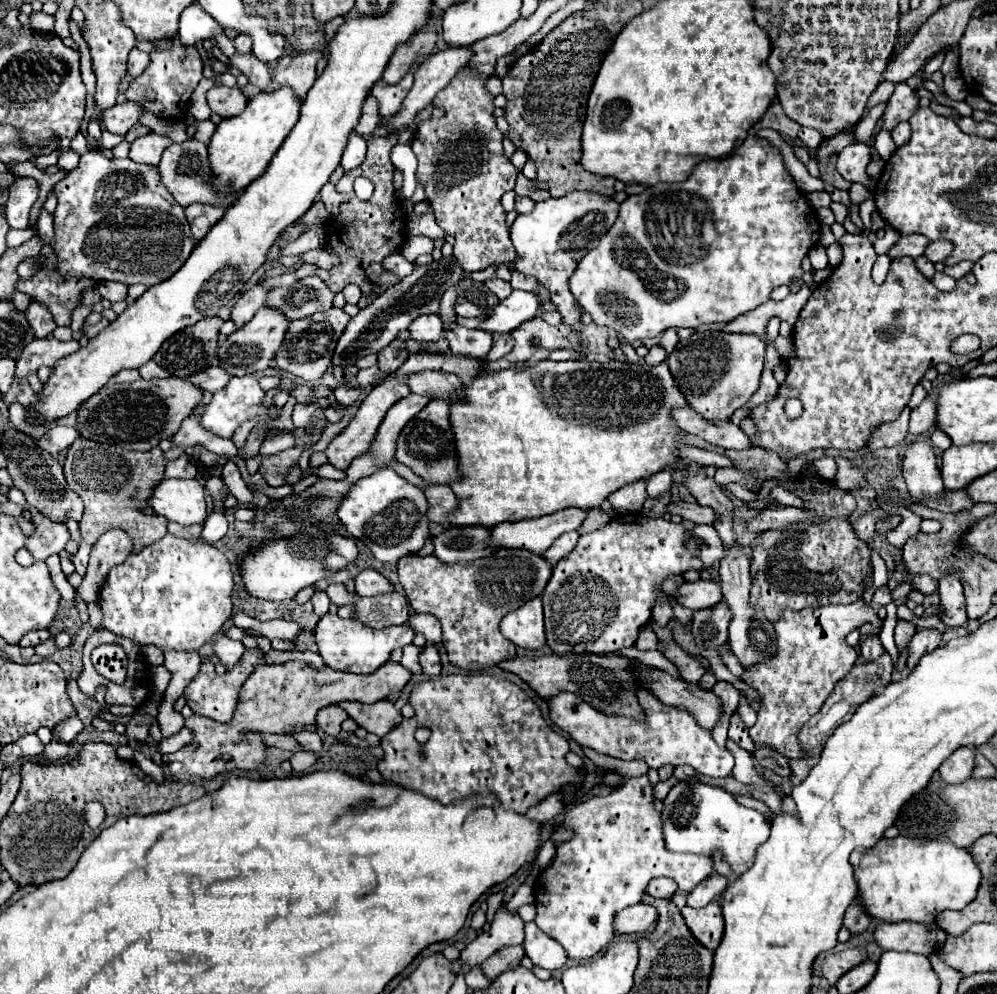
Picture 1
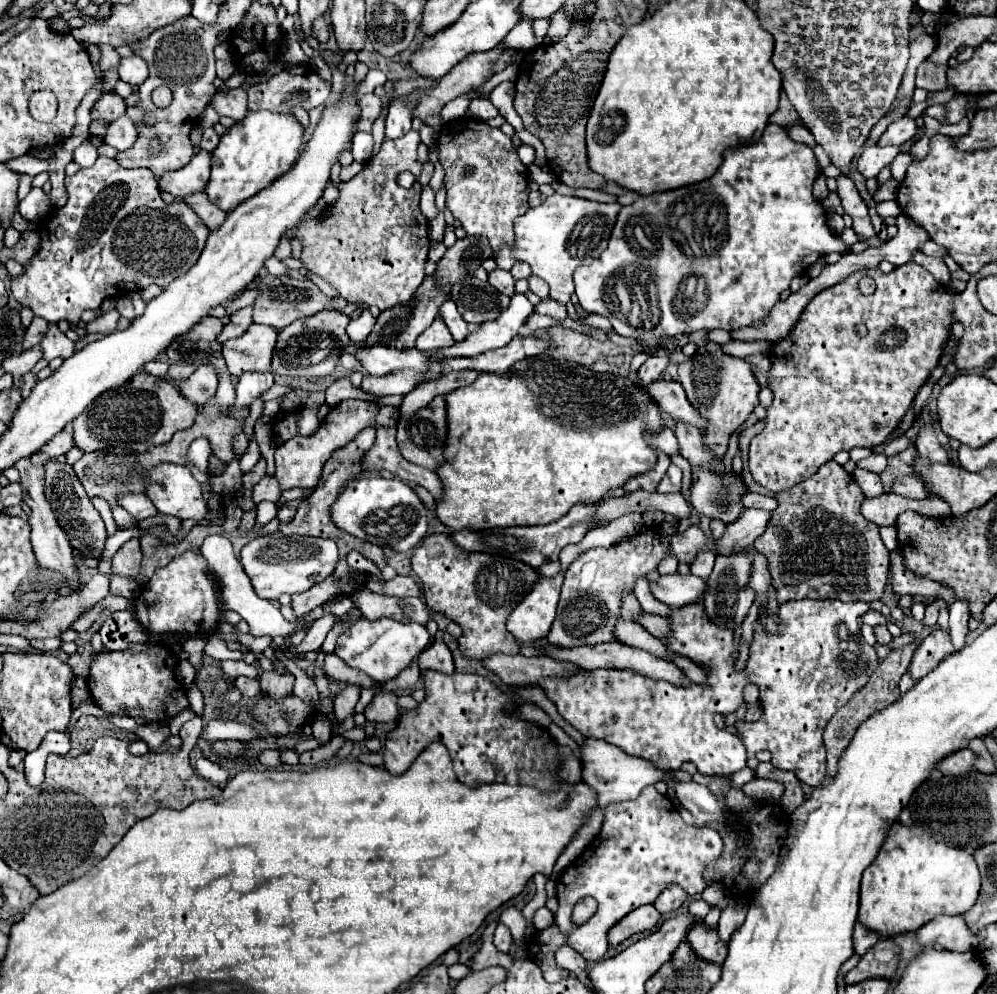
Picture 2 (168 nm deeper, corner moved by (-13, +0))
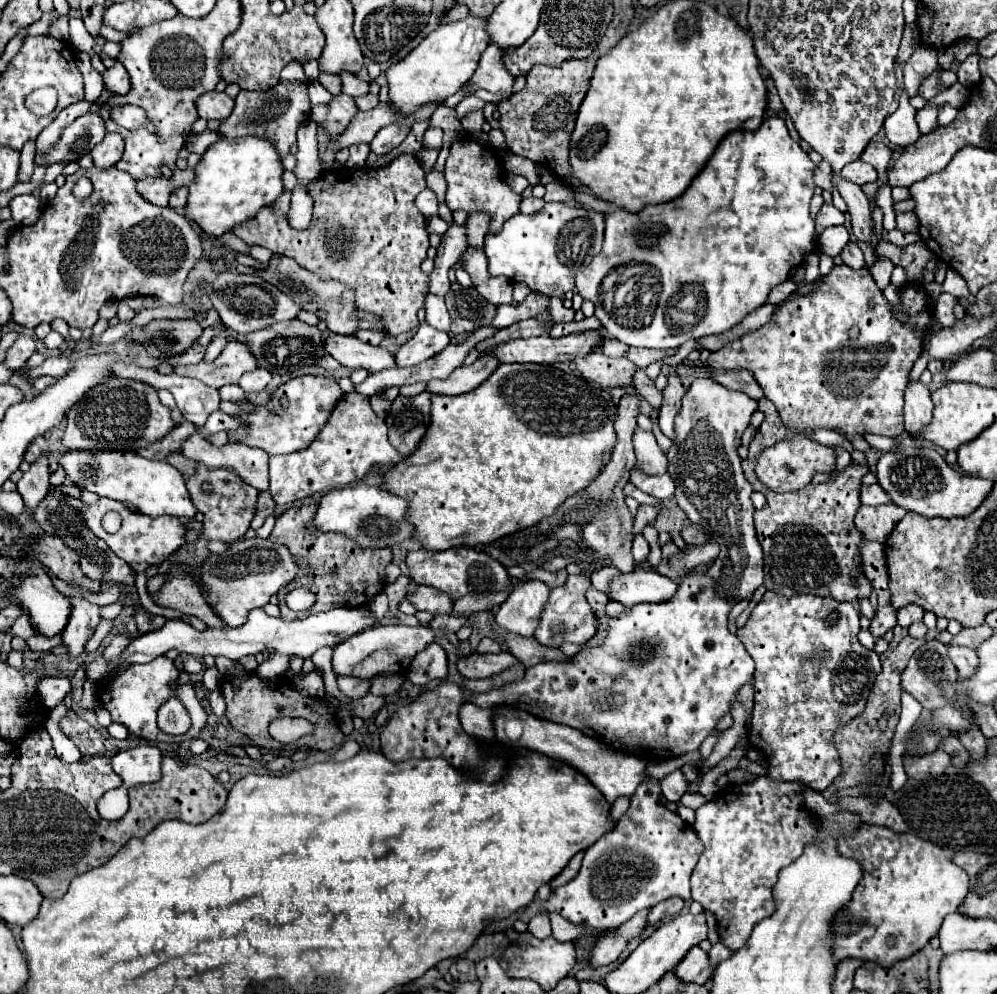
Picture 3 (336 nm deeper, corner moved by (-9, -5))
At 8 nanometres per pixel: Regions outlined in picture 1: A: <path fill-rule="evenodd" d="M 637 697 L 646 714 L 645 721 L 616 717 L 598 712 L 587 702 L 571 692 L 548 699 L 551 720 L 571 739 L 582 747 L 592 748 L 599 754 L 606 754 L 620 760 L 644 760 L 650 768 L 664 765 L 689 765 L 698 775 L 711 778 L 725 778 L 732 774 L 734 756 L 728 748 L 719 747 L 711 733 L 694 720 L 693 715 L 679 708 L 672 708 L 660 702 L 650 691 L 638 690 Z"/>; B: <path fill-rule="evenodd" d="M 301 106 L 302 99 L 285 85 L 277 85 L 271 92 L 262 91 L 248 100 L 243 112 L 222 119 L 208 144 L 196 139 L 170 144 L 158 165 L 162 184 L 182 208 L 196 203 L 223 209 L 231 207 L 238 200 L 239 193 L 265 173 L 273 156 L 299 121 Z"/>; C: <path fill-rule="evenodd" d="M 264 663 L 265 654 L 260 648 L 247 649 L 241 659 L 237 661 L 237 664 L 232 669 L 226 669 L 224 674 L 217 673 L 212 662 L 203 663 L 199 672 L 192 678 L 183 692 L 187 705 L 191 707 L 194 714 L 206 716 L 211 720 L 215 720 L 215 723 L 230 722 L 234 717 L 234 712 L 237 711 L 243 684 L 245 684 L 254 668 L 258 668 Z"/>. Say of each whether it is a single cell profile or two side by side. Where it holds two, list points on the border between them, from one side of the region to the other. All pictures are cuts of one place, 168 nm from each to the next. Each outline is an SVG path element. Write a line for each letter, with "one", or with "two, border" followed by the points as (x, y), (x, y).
A: one
B: two, border (208, 144), (208, 162), (213, 173), (213, 184), (222, 193), (238, 193)
C: one

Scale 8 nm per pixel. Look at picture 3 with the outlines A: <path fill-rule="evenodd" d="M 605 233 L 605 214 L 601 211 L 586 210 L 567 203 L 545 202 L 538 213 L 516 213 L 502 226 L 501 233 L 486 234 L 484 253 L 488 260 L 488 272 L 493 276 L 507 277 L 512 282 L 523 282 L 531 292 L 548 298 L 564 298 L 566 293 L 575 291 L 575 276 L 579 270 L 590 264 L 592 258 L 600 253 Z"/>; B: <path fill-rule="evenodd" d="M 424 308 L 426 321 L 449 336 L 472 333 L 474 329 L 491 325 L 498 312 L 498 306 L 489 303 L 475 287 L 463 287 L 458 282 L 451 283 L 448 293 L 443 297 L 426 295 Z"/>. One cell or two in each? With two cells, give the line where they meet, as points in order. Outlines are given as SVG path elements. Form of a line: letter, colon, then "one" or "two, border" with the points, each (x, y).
A: one
B: two, border (443, 297), (444, 304), (451, 318), (449, 334)

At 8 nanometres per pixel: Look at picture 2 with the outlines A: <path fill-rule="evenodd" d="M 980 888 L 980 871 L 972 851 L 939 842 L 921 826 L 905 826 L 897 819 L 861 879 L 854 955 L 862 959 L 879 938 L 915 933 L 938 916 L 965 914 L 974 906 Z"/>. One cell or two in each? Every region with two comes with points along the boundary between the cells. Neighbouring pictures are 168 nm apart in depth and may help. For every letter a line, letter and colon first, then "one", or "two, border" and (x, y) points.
A: two, border (857, 922), (859, 921), (880, 937)

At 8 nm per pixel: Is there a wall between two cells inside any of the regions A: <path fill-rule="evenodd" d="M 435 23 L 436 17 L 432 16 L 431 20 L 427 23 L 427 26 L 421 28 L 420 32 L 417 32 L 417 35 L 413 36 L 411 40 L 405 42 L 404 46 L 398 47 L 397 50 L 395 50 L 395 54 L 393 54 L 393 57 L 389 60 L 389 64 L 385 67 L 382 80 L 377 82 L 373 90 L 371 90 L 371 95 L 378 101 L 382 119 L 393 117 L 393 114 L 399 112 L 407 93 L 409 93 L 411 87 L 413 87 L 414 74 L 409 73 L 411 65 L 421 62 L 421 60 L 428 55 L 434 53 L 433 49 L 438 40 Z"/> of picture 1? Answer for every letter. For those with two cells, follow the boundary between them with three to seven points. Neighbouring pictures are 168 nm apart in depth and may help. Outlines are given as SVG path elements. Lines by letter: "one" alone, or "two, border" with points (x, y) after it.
A: two, border (408, 73), (396, 83), (386, 84), (382, 79)

